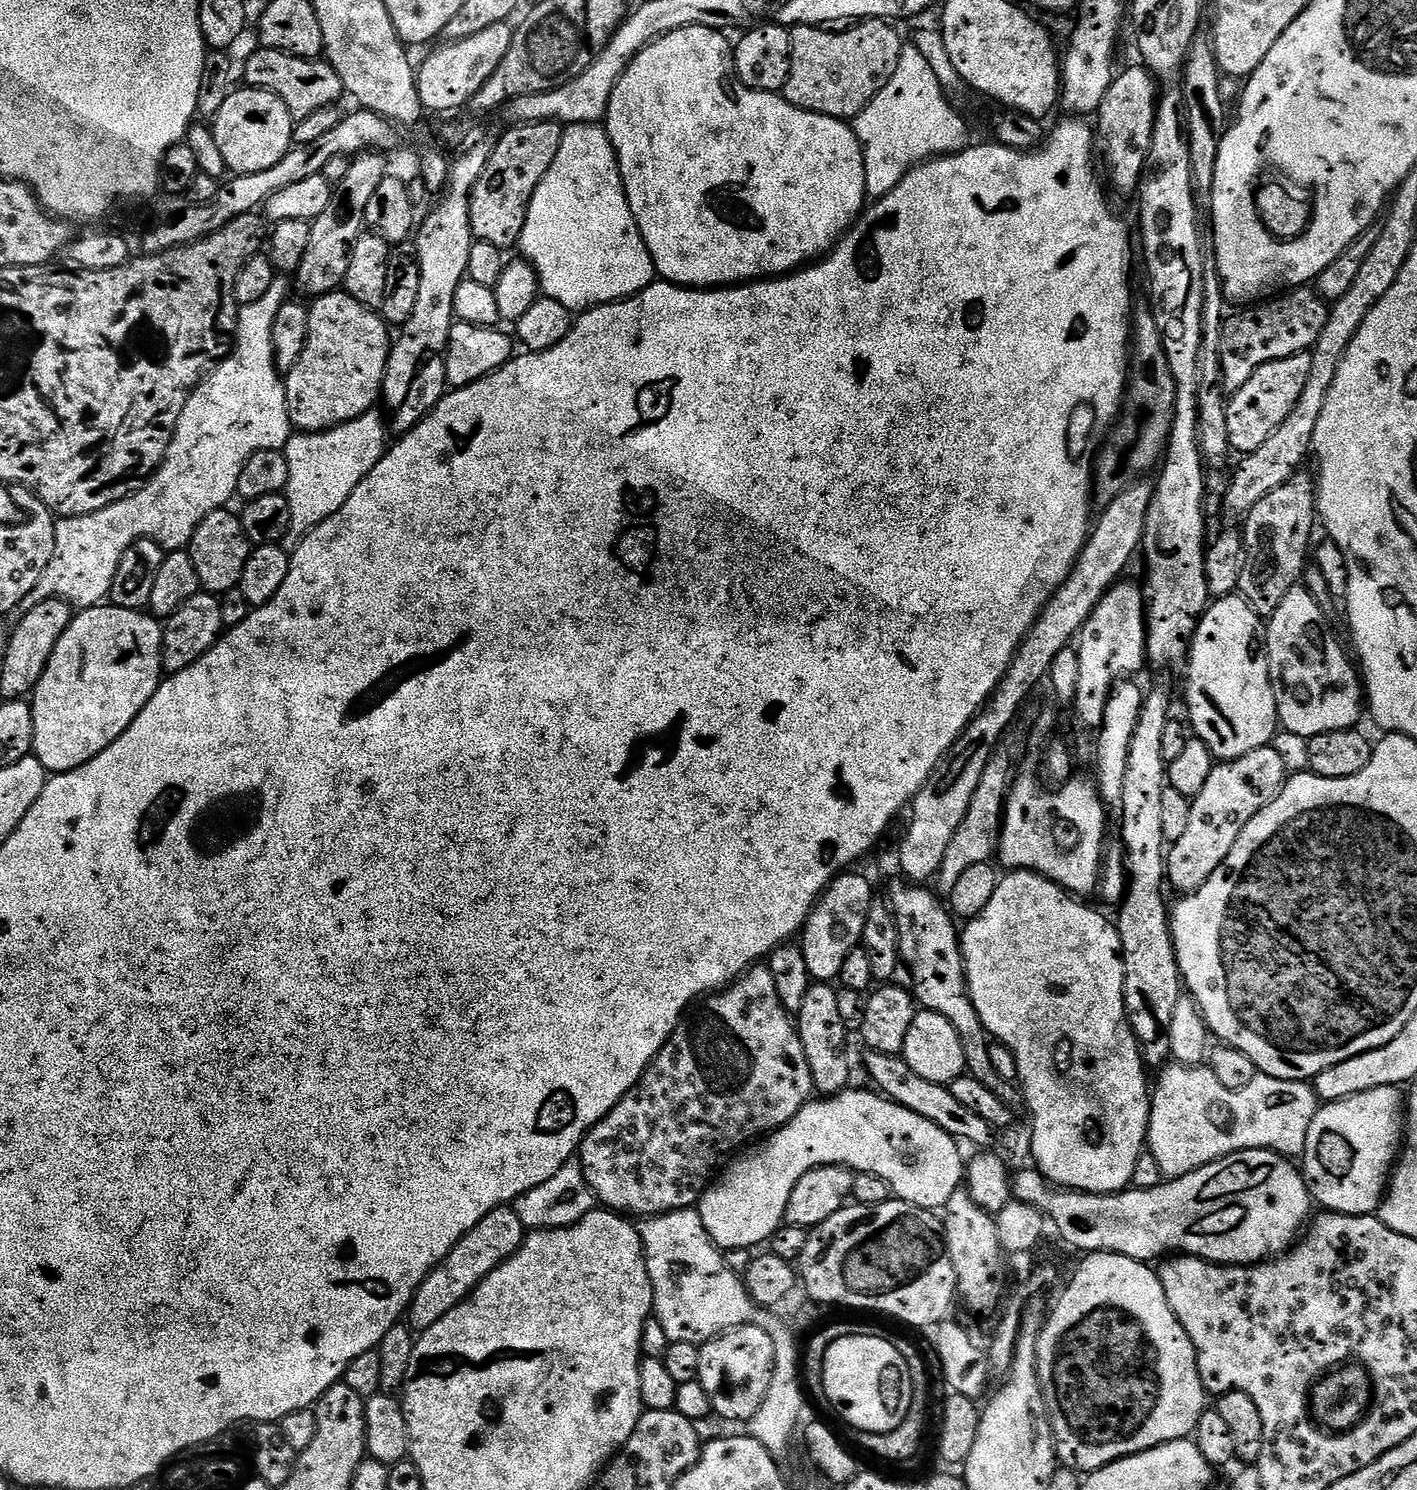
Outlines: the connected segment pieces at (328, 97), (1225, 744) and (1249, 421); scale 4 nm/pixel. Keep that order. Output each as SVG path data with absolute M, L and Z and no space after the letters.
M257 47L257 52L248 56L244 64L243 83L250 88L264 88L272 92L286 106L286 110L292 115L293 121L299 122L310 118L320 108L331 108L337 102L339 96L345 95L342 86L342 78L329 66L323 58L307 60L297 56L287 56L282 50Z
M1233 594L1213 599L1204 609L1204 615L1196 621L1196 633L1188 646L1188 681L1184 684L1184 700L1188 703L1188 720L1195 739L1206 742L1217 761L1242 758L1250 750L1267 748L1278 731L1276 715L1276 689L1272 686L1268 669L1266 647L1266 620L1244 601L1243 596Z
M1311 351L1295 352L1290 358L1278 358L1274 362L1266 362L1266 366L1258 366L1254 374L1250 374L1246 386L1242 390L1231 393L1226 403L1226 434L1228 435L1228 447L1233 453L1247 454L1258 450L1282 422L1294 410L1294 402L1302 398L1302 390L1306 386L1310 375Z

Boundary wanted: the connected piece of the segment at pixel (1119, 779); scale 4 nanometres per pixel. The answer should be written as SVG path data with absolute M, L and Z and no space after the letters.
M1120 681L1112 688L1107 700L1103 720L1097 731L1096 742L1096 776L1097 793L1105 806L1111 823L1119 823L1123 809L1123 783L1126 776L1126 762L1129 761L1130 738L1133 737L1137 725L1138 714L1144 705L1144 690L1134 684L1135 681Z

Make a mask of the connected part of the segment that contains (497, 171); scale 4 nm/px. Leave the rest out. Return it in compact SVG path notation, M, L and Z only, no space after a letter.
M554 120L517 124L509 129L500 141L492 144L490 158L470 196L473 237L505 250L515 249L519 245L534 190L538 190L542 178L546 178L546 170L554 166L554 158L558 158L558 146L562 146L564 133L564 128Z

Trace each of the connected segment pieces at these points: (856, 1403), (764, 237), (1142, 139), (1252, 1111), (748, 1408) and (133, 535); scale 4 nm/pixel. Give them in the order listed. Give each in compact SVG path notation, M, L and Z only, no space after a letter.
M839 1336L824 1355L823 1388L825 1398L836 1407L837 1414L850 1427L856 1428L857 1433L889 1432L902 1426L912 1401L912 1375L906 1361L902 1359L902 1354L898 1354L898 1350L894 1350L891 1339L883 1340L880 1336Z
M702 26L679 28L659 36L629 62L622 78L614 86L614 94L608 103L606 131L616 152L620 177L630 210L634 214L634 222L638 222L646 250L650 250L657 277L661 281L678 284L681 288L711 290L721 286L739 286L797 271L801 266L832 251L836 241L859 220L868 196L864 155L855 127L843 120L802 110L775 92L759 92L746 87L736 76L734 48L724 36L727 35L723 31Z
M1137 66L1128 68L1125 72L1117 71L1110 82L1110 90L1106 90L1106 98L1102 98L1100 108L1094 114L1094 136L1098 148L1104 151L1102 164L1108 167L1107 179L1120 192L1135 193L1140 187L1140 175L1144 172L1144 163L1150 154L1154 122L1156 121L1156 105L1158 103L1158 81L1147 68Z
M1169 1063L1167 1067L1160 1073L1160 1081L1155 1081L1154 1087L1151 1089L1150 1095L1152 1098L1152 1109L1150 1110L1150 1122L1148 1123L1148 1143L1147 1151L1151 1152L1152 1156L1157 1160L1158 1166L1162 1170L1165 1178L1175 1178L1177 1176L1185 1176L1190 1174L1195 1168L1206 1166L1215 1160L1221 1160L1223 1156L1229 1156L1235 1152L1242 1150L1250 1150L1251 1148L1265 1148L1271 1152L1279 1152L1280 1155L1289 1158L1296 1158L1303 1153L1306 1146L1306 1138L1310 1130L1310 1122L1314 1122L1318 1111L1318 1097L1315 1087L1311 1083L1302 1080L1283 1080L1282 1078L1274 1078L1258 1074L1254 1078L1254 1082L1249 1082L1248 1085L1242 1086L1242 1090L1226 1090L1226 1086L1222 1086L1222 1082L1218 1082L1218 1078L1214 1078L1212 1069L1207 1066L1193 1066L1191 1064Z
M738 1324L700 1345L698 1379L715 1415L746 1422L758 1414L758 1406L770 1390L776 1355L770 1334L757 1324Z
M277 278L270 286L270 290L266 290L263 298L258 298L258 302L250 302L243 305L239 309L238 319L235 321L236 335L232 346L232 353L225 360L219 361L205 375L204 379L192 393L186 402L186 406L182 410L182 414L176 423L176 429L172 431L172 441L166 450L164 460L160 467L147 477L146 483L137 490L133 496L128 494L121 495L120 499L116 500L110 506L106 506L102 510L98 510L94 514L86 514L85 516L65 516L55 521L56 533L54 534L54 558L50 558L50 566L46 566L46 570L42 570L42 578L38 578L38 586L34 586L34 590L30 590L30 594L26 594L22 598L19 606L21 613L34 610L34 606L38 606L38 602L46 602L47 600L65 600L67 604L72 605L73 609L83 610L85 608L94 608L103 605L109 599L112 591L112 583L114 582L114 573L118 570L118 562L122 562L122 554L126 554L126 550L134 543L135 540L153 540L158 542L165 550L184 550L192 541L192 535L197 526L202 522L202 518L206 514L210 514L214 510L225 507L229 502L228 499L233 499L236 496L236 487L238 486L238 474L242 474L242 466L246 466L246 462L255 452L262 450L281 451L288 445L288 439L294 435L294 429L290 422L290 414L286 406L286 390L284 389L284 380L282 374L276 368L276 355L274 354L274 338L272 337L272 327L274 326L274 314L278 314L278 310L289 299L288 288L290 292L290 284L284 278Z

